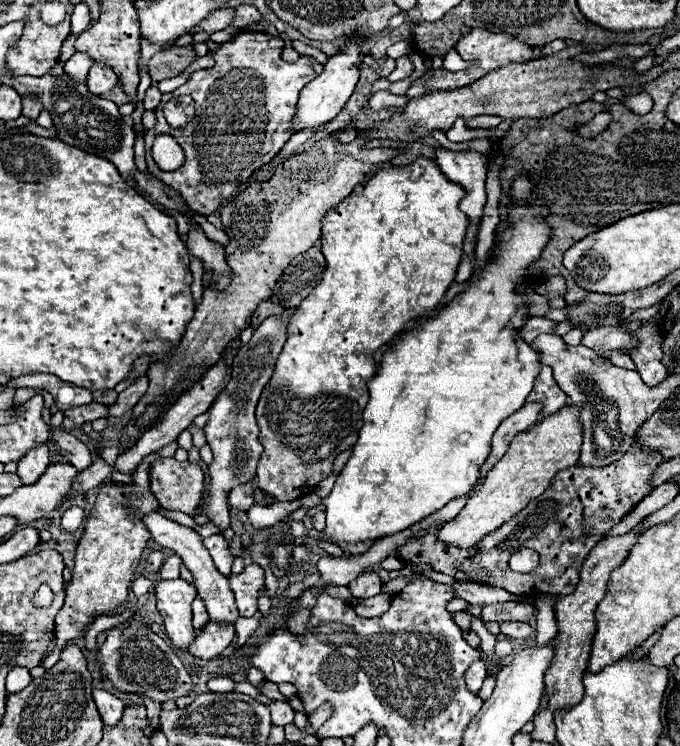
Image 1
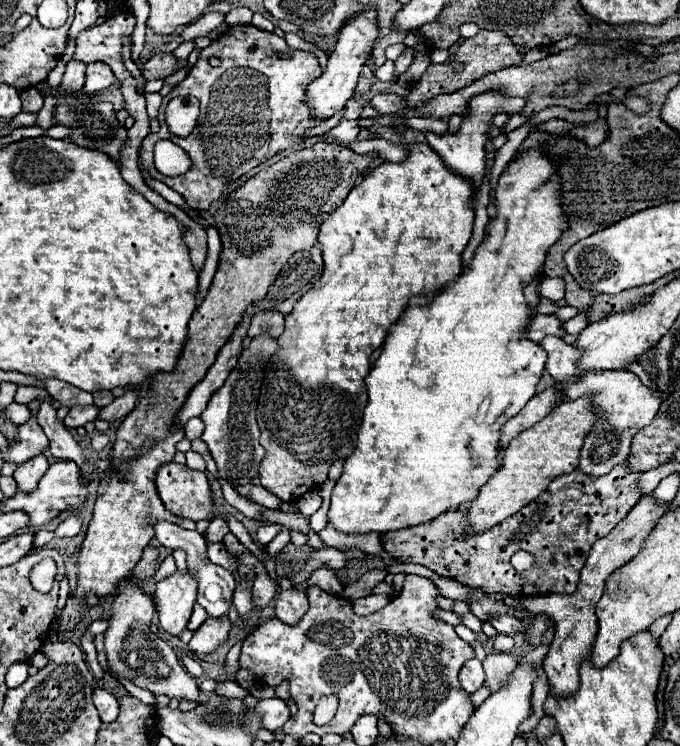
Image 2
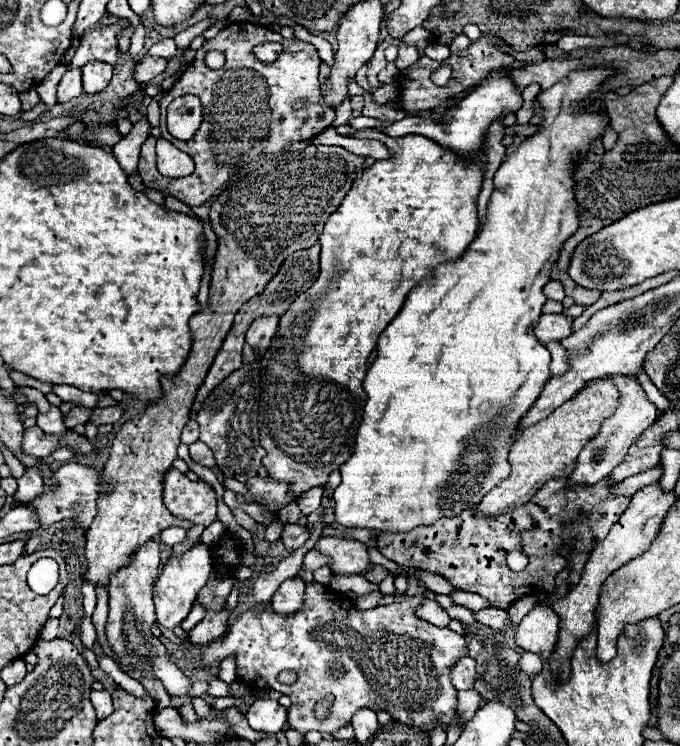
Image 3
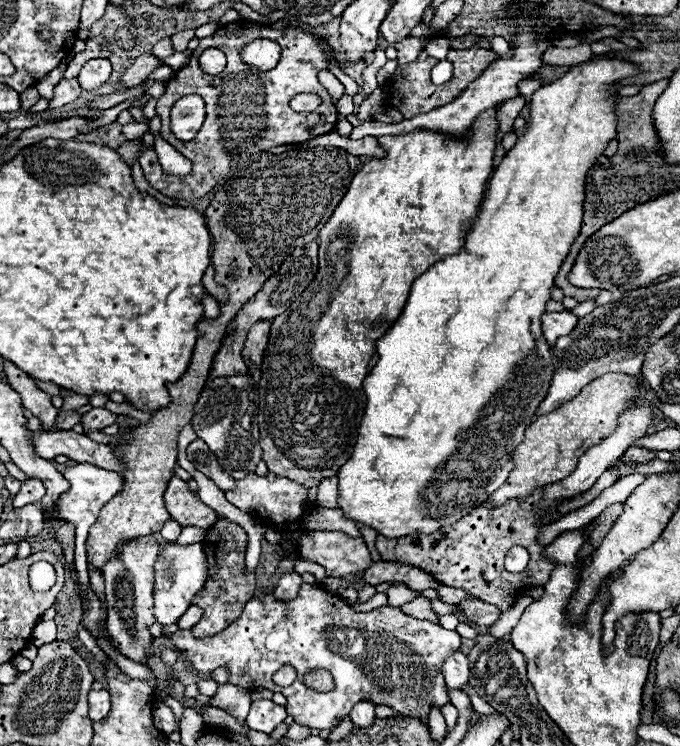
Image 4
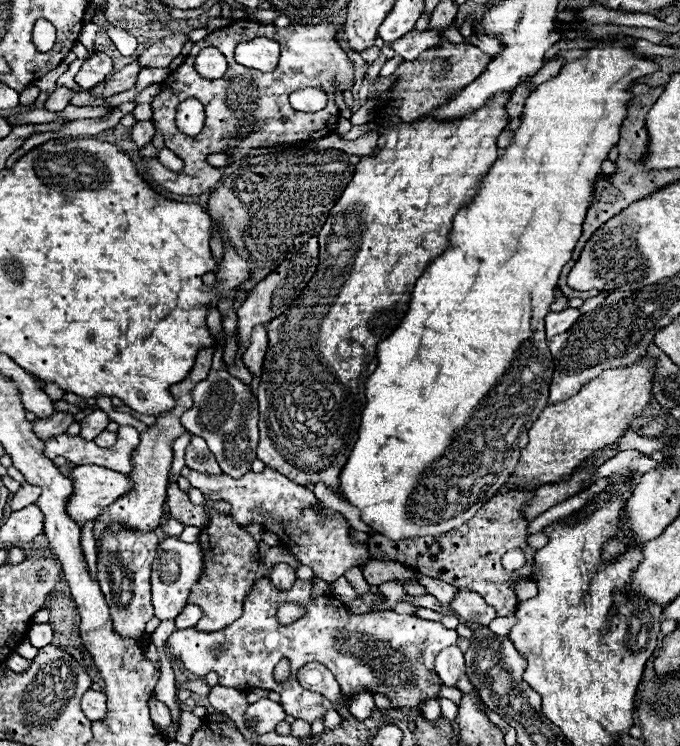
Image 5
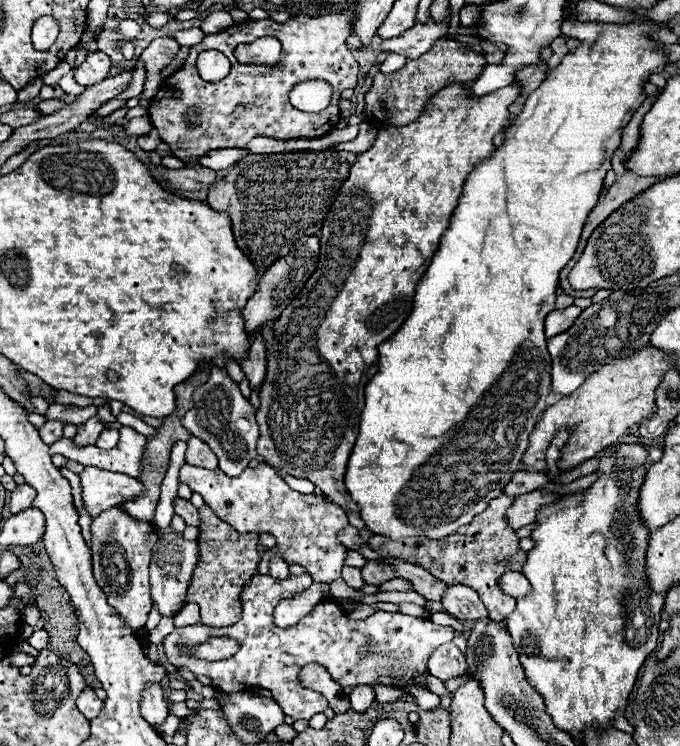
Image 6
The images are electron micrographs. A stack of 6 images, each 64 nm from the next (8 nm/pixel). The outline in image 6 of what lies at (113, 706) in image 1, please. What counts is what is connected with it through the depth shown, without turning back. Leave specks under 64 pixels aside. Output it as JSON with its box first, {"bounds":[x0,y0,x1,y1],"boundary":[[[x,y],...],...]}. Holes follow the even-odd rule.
{"bounds":[76,688,102,720],"boundary":[[[84,688],[82,694],[80,694],[78,700],[76,700],[76,706],[78,706],[78,710],[80,710],[88,720],[92,720],[92,718],[96,718],[96,716],[100,714],[100,710],[102,710],[102,700],[94,694],[92,688]]]}

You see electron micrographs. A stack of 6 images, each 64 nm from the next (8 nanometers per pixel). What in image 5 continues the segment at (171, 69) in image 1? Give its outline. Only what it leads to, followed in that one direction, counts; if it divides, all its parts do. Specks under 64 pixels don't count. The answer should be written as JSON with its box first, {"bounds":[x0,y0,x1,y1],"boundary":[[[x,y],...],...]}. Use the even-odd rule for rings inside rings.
{"bounds":[90,62,142,98],"boundary":[[[132,62],[132,64],[124,66],[120,72],[112,74],[108,80],[104,80],[104,82],[98,84],[98,86],[94,86],[94,88],[90,90],[90,96],[92,96],[92,98],[108,98],[108,96],[114,96],[114,94],[120,94],[120,92],[124,92],[124,90],[134,88],[136,76],[138,76],[140,70],[142,70],[142,68],[140,68],[138,62]]]}

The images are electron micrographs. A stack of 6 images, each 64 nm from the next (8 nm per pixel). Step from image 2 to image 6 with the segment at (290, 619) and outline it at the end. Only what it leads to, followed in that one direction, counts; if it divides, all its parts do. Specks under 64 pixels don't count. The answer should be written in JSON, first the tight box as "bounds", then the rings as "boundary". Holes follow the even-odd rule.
{"bounds":[268,556,290,580],"boundary":[[[272,556],[270,558],[270,572],[268,572],[272,578],[276,580],[284,580],[290,572],[288,572],[288,564],[280,558],[280,556]]]}

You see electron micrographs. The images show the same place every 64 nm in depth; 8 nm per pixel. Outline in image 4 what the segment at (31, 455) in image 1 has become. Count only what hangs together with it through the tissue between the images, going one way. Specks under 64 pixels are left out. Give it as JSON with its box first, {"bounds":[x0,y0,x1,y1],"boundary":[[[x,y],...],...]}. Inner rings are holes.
{"bounds":[12,478,44,508],"boundary":[[[28,478],[28,480],[22,482],[22,488],[14,496],[14,502],[12,504],[14,504],[14,508],[20,508],[24,504],[36,504],[36,502],[42,500],[42,496],[44,496],[44,486],[40,484],[40,480]]]}

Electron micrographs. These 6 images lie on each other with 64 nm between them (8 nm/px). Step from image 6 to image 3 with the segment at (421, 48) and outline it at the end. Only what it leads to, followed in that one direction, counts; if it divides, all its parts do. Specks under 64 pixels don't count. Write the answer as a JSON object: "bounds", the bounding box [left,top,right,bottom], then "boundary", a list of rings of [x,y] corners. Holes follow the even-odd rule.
{"bounds":[396,42,420,70],"boundary":[[[400,42],[400,44],[398,44],[398,52],[402,52],[402,54],[398,54],[398,58],[396,58],[396,68],[398,68],[398,70],[404,70],[404,68],[412,66],[412,64],[420,58],[420,54],[418,54],[418,50],[416,50],[414,44]]]}

